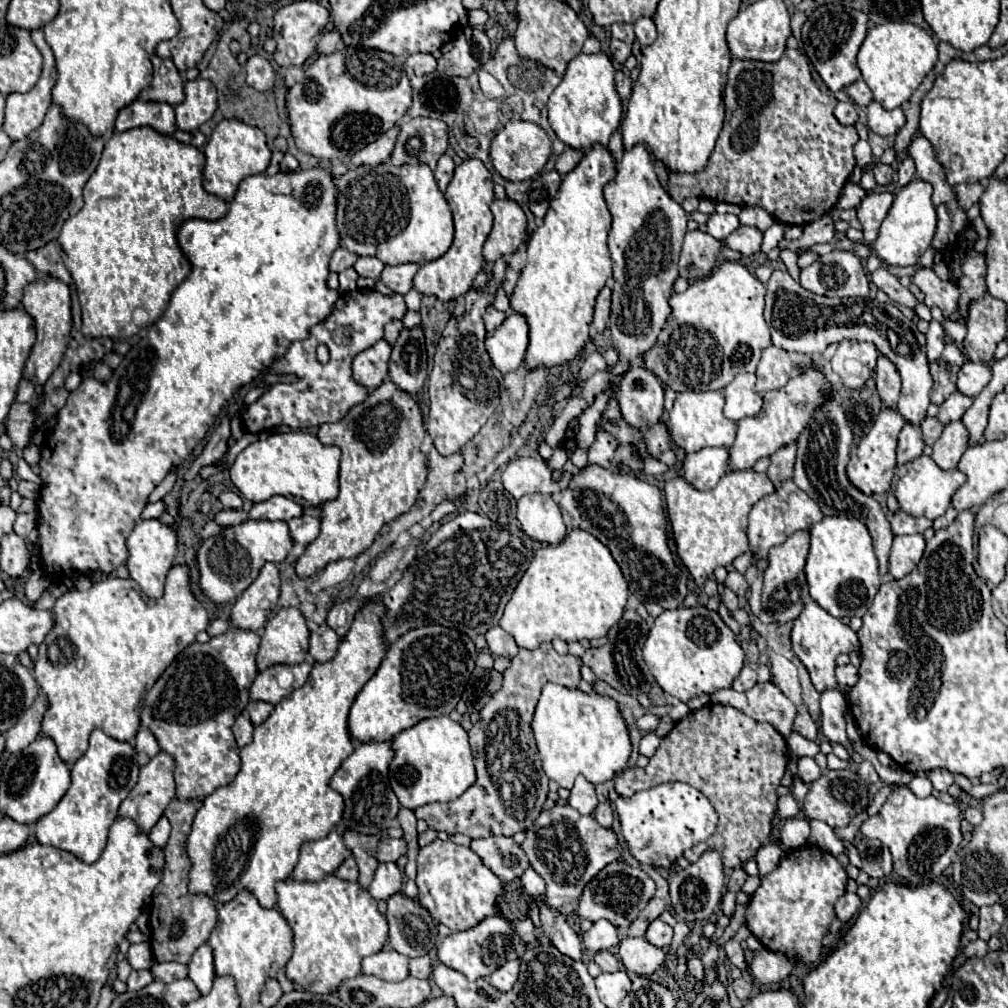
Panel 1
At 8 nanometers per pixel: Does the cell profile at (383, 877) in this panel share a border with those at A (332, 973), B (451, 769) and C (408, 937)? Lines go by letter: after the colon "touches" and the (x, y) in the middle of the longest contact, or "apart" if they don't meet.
A: touches (371, 895)
B: apart
C: touches (393, 894)

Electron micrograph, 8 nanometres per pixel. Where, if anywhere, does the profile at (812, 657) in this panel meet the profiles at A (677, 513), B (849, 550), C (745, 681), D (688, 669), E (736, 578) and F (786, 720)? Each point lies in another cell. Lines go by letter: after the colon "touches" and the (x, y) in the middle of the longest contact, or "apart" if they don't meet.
A: apart
B: touches (824, 609)
C: apart
D: apart
E: apart
F: apart

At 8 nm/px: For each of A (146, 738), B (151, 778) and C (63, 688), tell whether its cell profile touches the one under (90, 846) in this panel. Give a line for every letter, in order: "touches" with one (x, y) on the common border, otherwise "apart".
A: touches (136, 755)
B: touches (129, 791)
C: touches (103, 732)

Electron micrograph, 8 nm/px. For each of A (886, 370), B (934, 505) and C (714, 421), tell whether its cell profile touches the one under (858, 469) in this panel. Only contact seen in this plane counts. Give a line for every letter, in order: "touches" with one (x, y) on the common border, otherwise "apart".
A: touches (888, 406)
B: touches (892, 478)
C: apart

